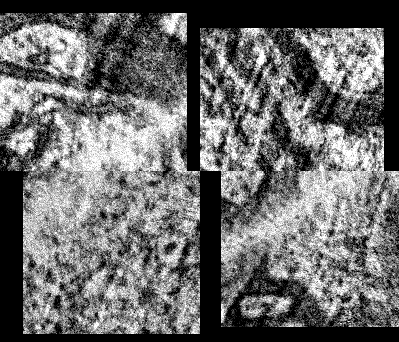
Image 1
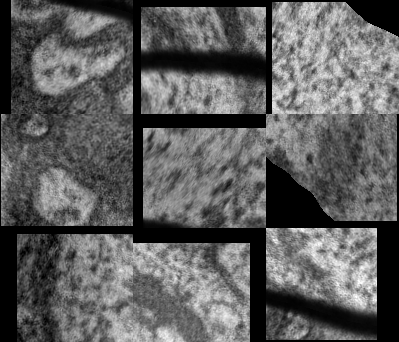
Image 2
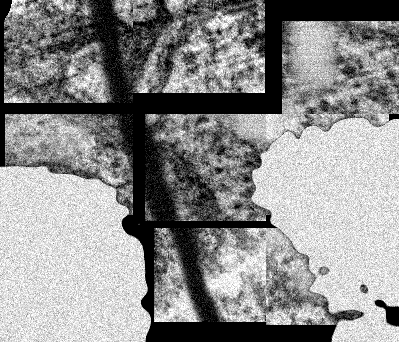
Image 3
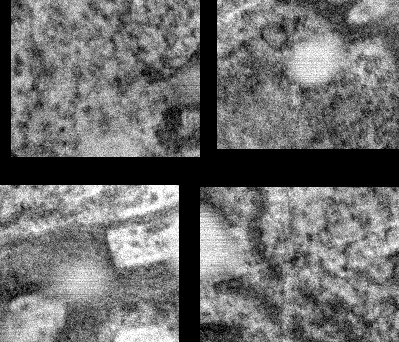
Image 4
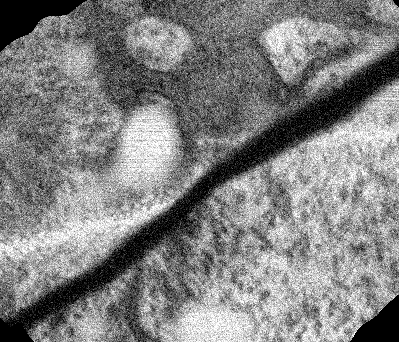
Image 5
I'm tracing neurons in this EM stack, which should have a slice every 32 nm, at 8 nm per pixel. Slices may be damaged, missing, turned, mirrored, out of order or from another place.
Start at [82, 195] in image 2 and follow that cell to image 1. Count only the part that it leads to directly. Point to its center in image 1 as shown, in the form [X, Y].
[240, 172]

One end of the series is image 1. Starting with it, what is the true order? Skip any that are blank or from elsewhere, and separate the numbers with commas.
1, 4, 5, 3, 2

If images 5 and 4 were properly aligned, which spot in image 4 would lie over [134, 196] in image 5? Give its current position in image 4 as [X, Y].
[353, 3]

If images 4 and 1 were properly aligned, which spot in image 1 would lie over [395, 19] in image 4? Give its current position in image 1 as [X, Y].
[236, 289]

